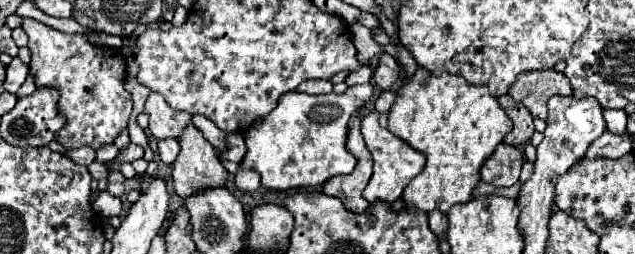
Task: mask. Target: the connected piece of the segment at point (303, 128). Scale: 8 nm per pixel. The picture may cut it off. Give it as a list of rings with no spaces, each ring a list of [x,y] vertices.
[[[360,84],[360,86],[350,86],[344,94],[298,94],[298,92],[288,92],[280,98],[278,106],[264,118],[264,122],[254,124],[248,130],[246,136],[246,146],[248,152],[240,164],[224,161],[223,165],[230,172],[236,174],[238,168],[252,168],[260,172],[262,176],[262,186],[272,188],[272,190],[288,190],[288,188],[302,188],[302,186],[316,186],[324,184],[328,178],[338,176],[338,174],[350,174],[356,166],[356,158],[348,152],[346,148],[346,138],[348,138],[348,122],[354,116],[358,108],[366,108],[366,104],[372,100],[372,84]]]

